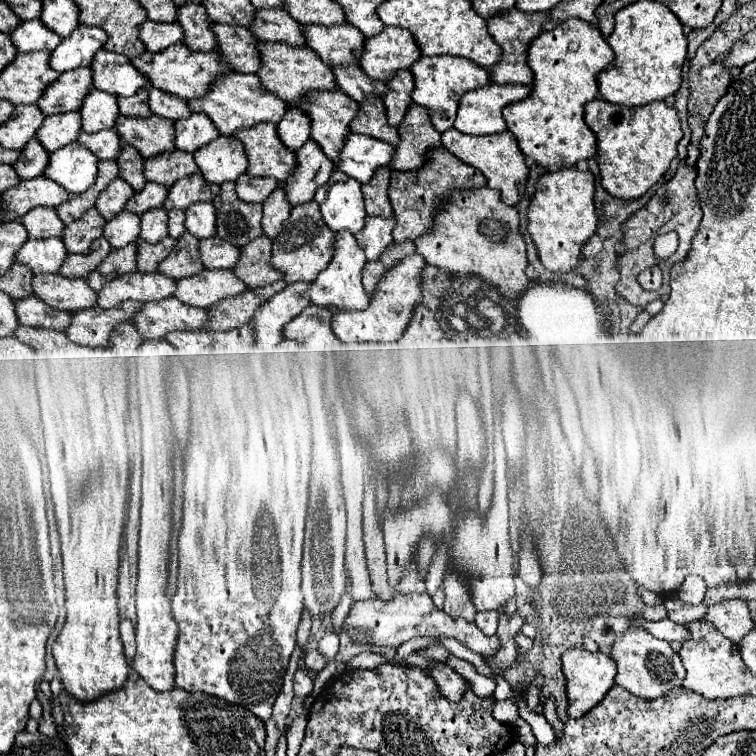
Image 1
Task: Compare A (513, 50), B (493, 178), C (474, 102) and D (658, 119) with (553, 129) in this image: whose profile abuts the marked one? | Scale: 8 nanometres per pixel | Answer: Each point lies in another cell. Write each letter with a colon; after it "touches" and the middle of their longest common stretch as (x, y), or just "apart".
A: touches (527, 60)
B: touches (516, 140)
C: touches (512, 103)
D: touches (589, 126)

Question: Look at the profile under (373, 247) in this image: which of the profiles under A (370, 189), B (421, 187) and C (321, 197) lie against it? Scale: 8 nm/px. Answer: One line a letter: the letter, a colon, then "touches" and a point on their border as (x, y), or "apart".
A: touches (380, 216)
B: touches (393, 228)
C: touches (363, 226)

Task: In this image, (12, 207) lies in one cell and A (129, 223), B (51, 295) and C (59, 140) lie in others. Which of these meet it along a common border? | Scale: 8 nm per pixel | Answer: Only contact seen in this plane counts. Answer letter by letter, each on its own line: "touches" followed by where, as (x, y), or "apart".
A: apart
B: apart
C: apart

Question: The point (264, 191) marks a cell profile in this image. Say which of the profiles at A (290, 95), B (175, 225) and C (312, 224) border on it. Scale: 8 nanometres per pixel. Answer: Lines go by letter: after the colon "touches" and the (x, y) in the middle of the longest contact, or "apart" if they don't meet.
A: apart
B: apart
C: apart

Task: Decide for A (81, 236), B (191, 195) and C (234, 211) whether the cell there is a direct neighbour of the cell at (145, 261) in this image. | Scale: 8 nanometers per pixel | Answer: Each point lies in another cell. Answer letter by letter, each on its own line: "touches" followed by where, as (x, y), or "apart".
A: apart
B: apart
C: apart

